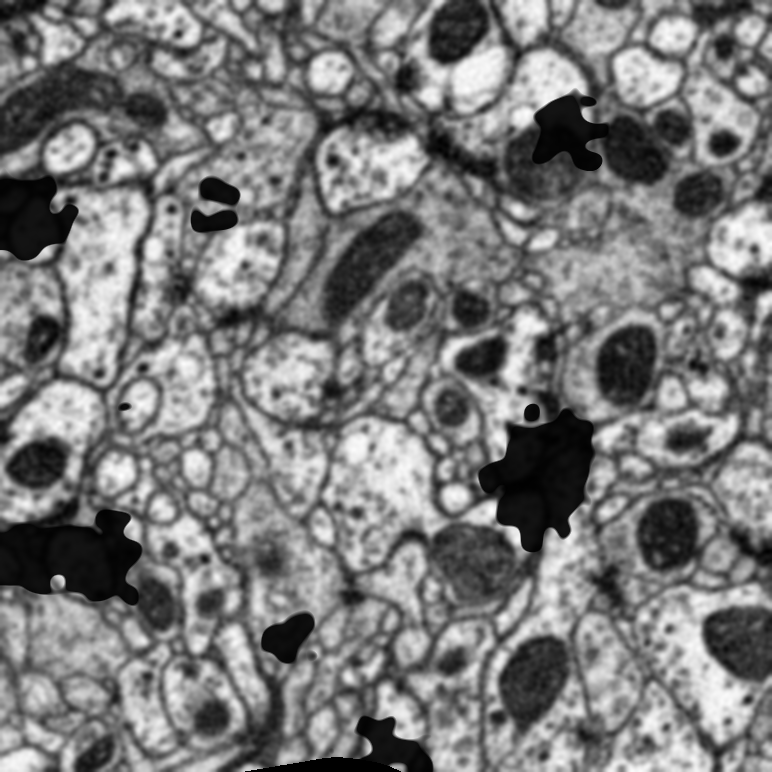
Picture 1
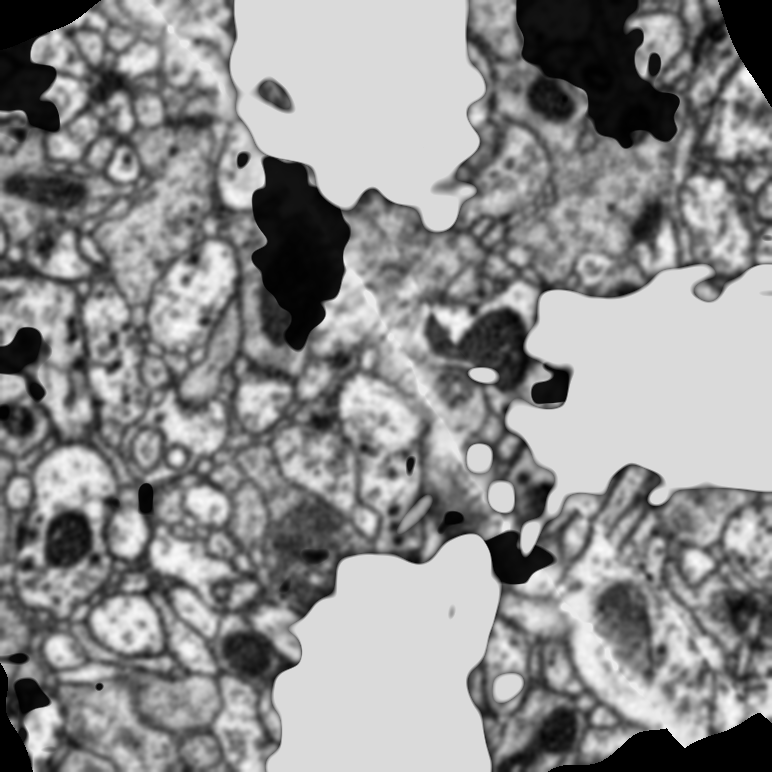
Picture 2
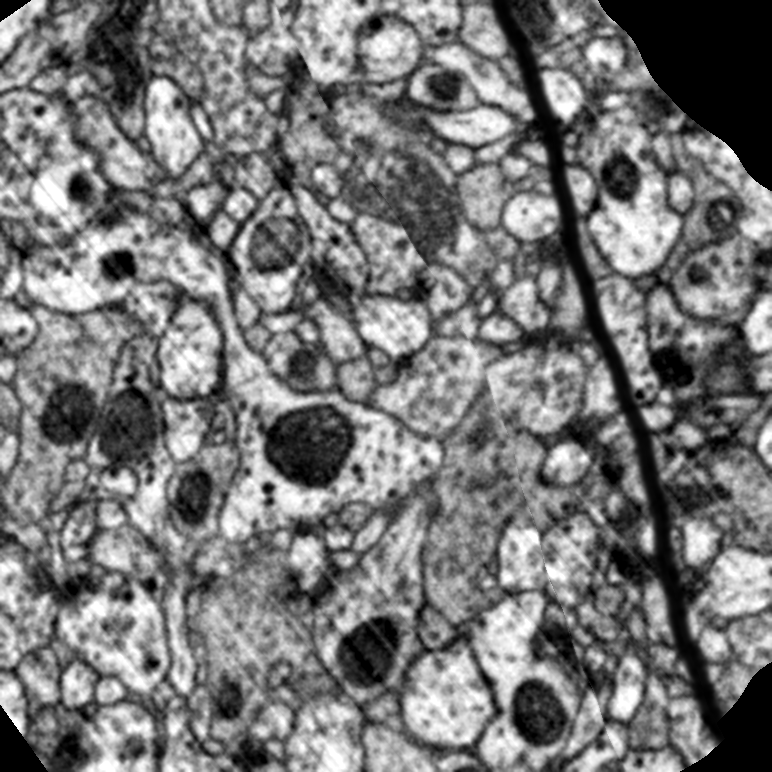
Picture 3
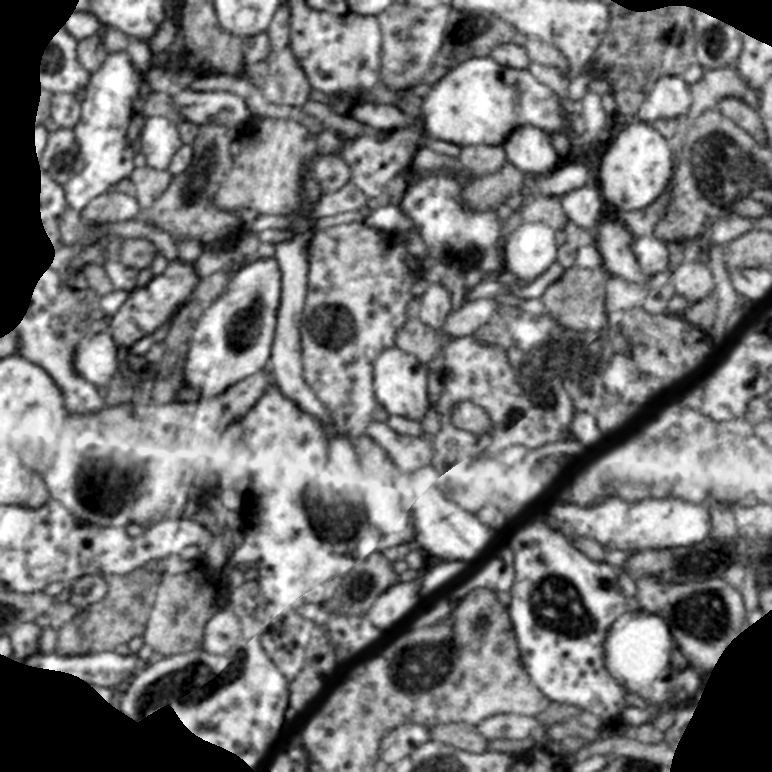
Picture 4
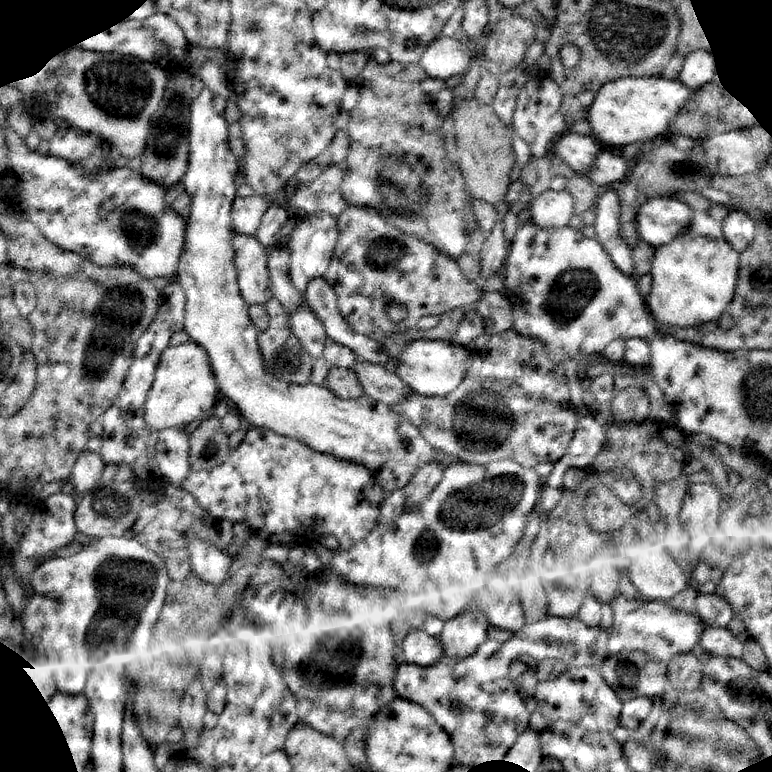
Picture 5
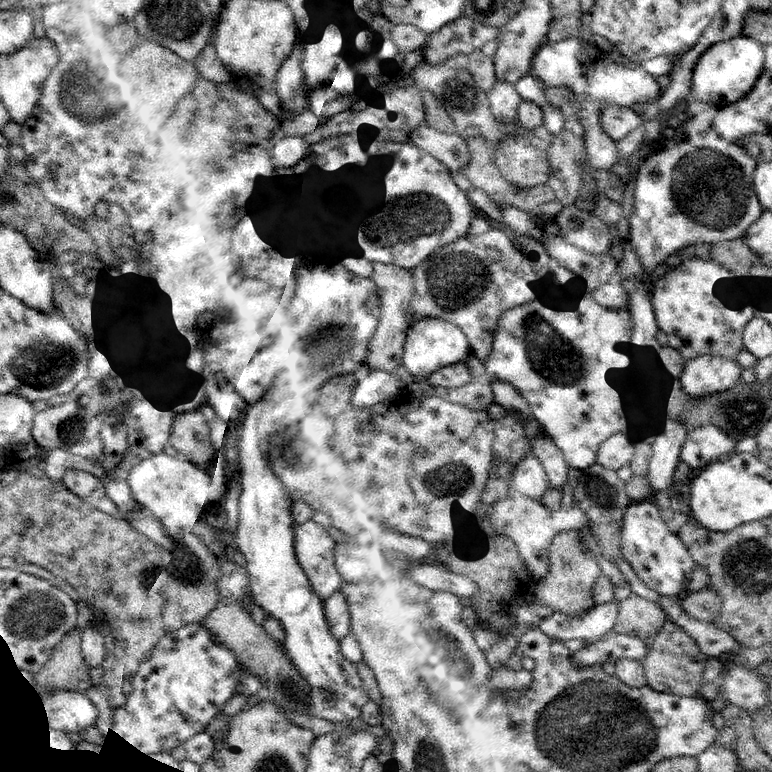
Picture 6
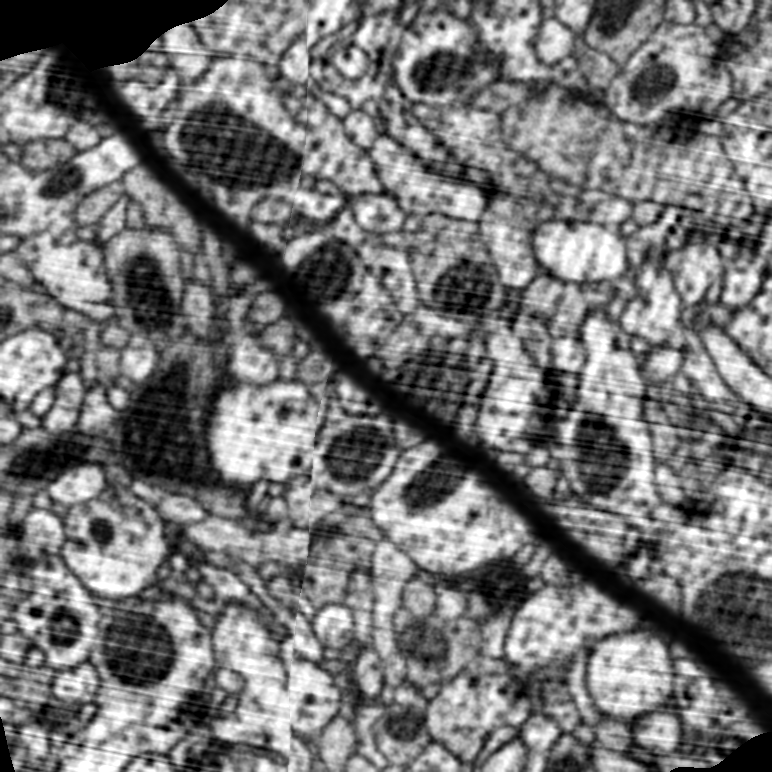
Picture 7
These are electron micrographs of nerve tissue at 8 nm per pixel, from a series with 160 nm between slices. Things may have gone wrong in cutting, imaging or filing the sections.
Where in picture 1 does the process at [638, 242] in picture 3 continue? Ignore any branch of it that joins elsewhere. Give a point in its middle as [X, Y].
[32, 469]

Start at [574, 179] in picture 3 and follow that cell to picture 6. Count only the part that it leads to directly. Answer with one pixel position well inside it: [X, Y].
[705, 376]

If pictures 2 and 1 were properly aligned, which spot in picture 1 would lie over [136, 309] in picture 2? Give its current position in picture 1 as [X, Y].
[189, 258]

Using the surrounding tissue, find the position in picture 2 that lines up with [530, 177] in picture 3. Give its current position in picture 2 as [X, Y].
[196, 544]

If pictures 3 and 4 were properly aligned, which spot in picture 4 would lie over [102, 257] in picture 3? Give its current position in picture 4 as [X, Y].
[561, 611]

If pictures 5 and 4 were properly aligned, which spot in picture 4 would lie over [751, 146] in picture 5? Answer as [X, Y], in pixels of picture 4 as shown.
[587, 34]

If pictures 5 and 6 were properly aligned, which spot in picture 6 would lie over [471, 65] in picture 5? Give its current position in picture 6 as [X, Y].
[596, 614]

